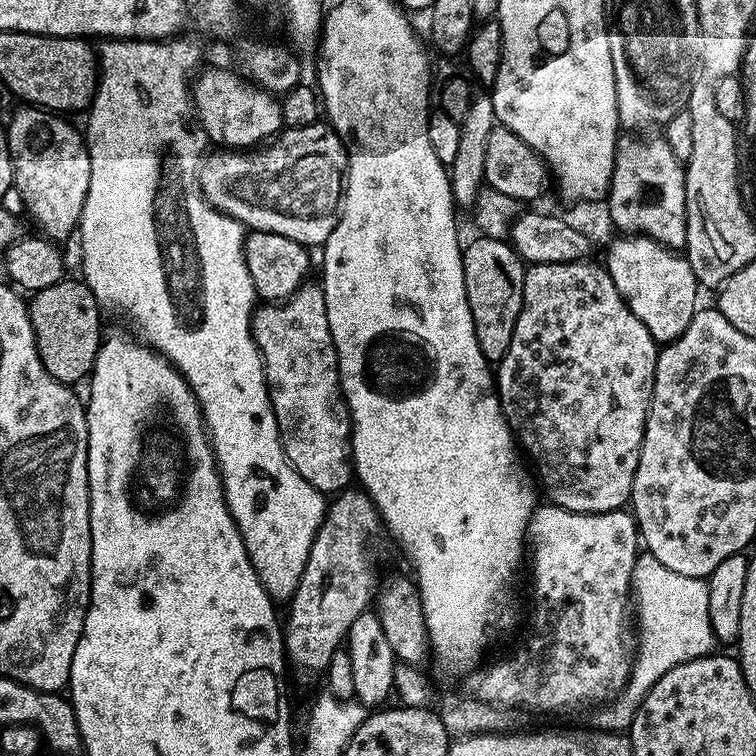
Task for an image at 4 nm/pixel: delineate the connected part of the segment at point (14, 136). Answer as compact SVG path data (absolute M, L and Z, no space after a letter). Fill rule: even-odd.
M35 106L18 108L11 113L12 121L6 125L14 187L22 194L27 215L36 219L39 231L47 239L61 242L77 231L90 186L86 136L63 115Z

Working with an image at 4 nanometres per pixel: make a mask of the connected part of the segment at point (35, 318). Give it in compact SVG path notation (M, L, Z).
M65 278L54 286L31 293L27 301L28 317L36 339L36 349L44 369L58 382L76 386L91 373L102 343L100 312L102 305L94 298L83 279Z

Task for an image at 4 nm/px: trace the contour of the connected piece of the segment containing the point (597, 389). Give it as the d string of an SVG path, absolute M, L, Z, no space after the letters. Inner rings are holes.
M588 263L533 264L525 271L524 305L518 314L518 322L514 326L514 338L510 338L510 350L506 350L504 357L498 361L494 383L498 389L504 416L512 427L513 437L518 441L519 447L523 449L526 456L526 451L528 451L527 459L529 461L532 459L536 463L534 472L538 477L538 484L543 495L545 492L548 495L545 497L551 503L571 512L615 512L623 509L632 498L632 483L638 466L644 427L648 421L648 407L654 390L658 345L646 330L646 326L642 326L638 318L634 318L634 314L628 308L628 303L618 294L607 267L595 268L594 265Z

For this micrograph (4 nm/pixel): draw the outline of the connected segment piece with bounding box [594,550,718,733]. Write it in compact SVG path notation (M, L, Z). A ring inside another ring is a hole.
M644 550L639 553L632 571L632 596L634 597L634 624L640 627L640 641L634 644L634 663L626 687L617 704L600 708L596 712L595 727L623 733L631 729L636 709L644 695L674 666L690 662L699 656L709 655L718 641L710 626L708 585L698 578L686 578L666 570L658 558Z

